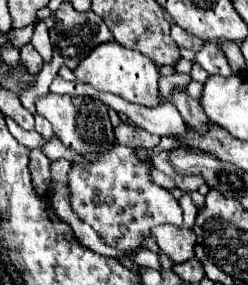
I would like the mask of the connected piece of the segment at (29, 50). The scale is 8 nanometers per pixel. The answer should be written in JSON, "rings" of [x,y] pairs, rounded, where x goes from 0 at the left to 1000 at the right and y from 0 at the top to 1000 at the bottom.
{"rings":[[[129,154],[89,161],[89,175],[81,175],[81,211],[89,211],[89,225],[105,232],[105,246],[121,246],[121,260],[137,260],[137,267],[161,260],[169,196],[129,168]]]}

